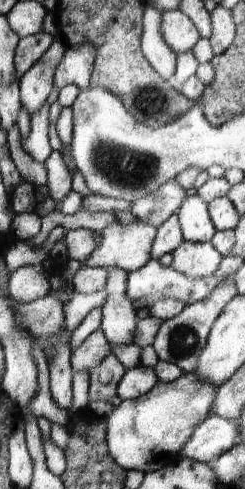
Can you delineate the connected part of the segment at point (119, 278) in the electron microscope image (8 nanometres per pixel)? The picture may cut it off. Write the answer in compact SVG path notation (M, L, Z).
M120 267L106 269L106 301L101 308L100 330L109 345L129 345L134 342L137 313L126 295L128 273Z

